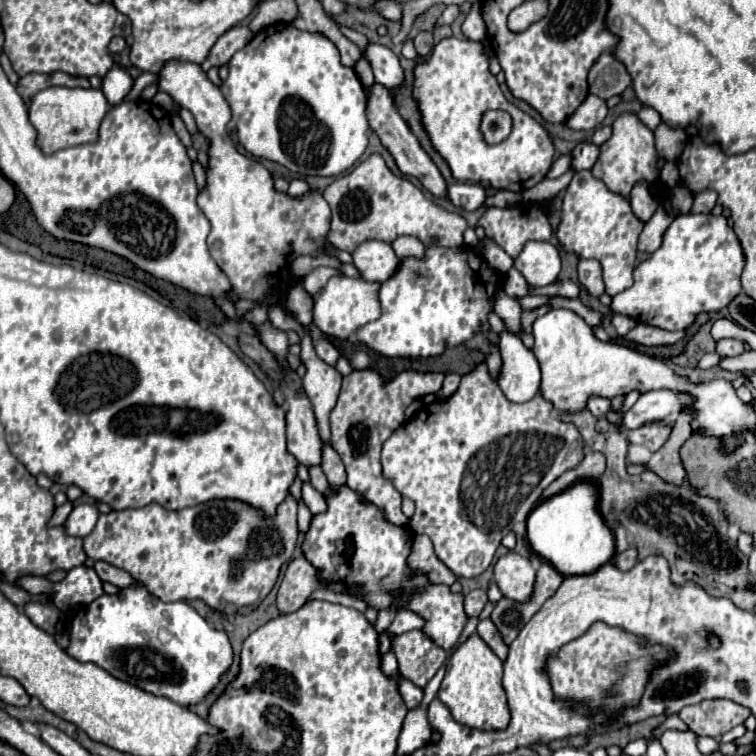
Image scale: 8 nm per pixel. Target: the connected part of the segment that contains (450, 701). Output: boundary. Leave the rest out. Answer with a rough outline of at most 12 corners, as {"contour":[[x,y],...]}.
{"contour":[[472,634],[446,660],[438,698],[456,722],[504,730],[502,660]]}

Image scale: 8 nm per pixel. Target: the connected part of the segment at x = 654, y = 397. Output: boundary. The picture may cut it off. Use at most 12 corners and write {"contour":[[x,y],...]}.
{"contour":[[652,390],[624,414],[626,430],[636,430],[678,414],[692,398]]}

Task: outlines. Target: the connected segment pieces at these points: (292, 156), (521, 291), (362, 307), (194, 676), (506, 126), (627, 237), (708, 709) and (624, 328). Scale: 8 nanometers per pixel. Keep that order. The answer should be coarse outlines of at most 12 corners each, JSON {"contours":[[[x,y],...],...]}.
{"contours":[[[272,24],[232,56],[252,156],[338,176],[366,94],[324,34]],[[516,268],[506,274],[504,292],[510,298],[530,294],[528,282]],[[332,276],[314,326],[346,340],[380,318],[376,282]],[[146,588],[72,618],[68,654],[180,706],[234,660],[224,630]],[[490,110],[482,118],[488,144],[502,142],[512,130],[510,114]],[[574,174],[558,240],[604,268],[606,294],[632,286],[644,222],[590,174]],[[704,700],[678,716],[698,736],[718,740],[750,710],[732,700]],[[612,314],[612,326],[620,336],[636,326],[632,318]]]}

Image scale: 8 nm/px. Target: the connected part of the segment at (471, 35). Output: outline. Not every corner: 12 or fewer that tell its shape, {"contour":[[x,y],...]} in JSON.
{"contour":[[474,2],[462,32],[468,40],[486,40],[482,4]]}

